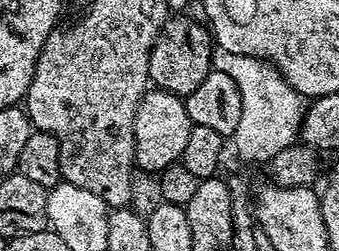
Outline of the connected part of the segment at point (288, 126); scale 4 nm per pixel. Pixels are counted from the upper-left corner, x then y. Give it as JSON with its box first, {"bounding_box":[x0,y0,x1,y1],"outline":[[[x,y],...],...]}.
{"bounding_box":[212,46,307,164],"outline":[[[215,46],[212,67],[220,73],[228,73],[228,77],[236,81],[236,89],[240,89],[240,125],[236,125],[232,143],[244,162],[269,164],[276,153],[280,153],[280,149],[288,149],[296,142],[307,104],[304,96],[292,89],[292,85],[288,85],[288,81],[271,63],[240,53],[228,53],[228,49]]]}

